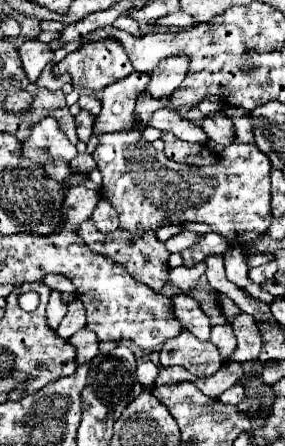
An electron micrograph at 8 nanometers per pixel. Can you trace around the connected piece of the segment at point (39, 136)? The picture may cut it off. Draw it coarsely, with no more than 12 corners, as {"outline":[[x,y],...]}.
{"outline":[[46,117],[22,145],[36,163],[70,161],[76,147]]}

